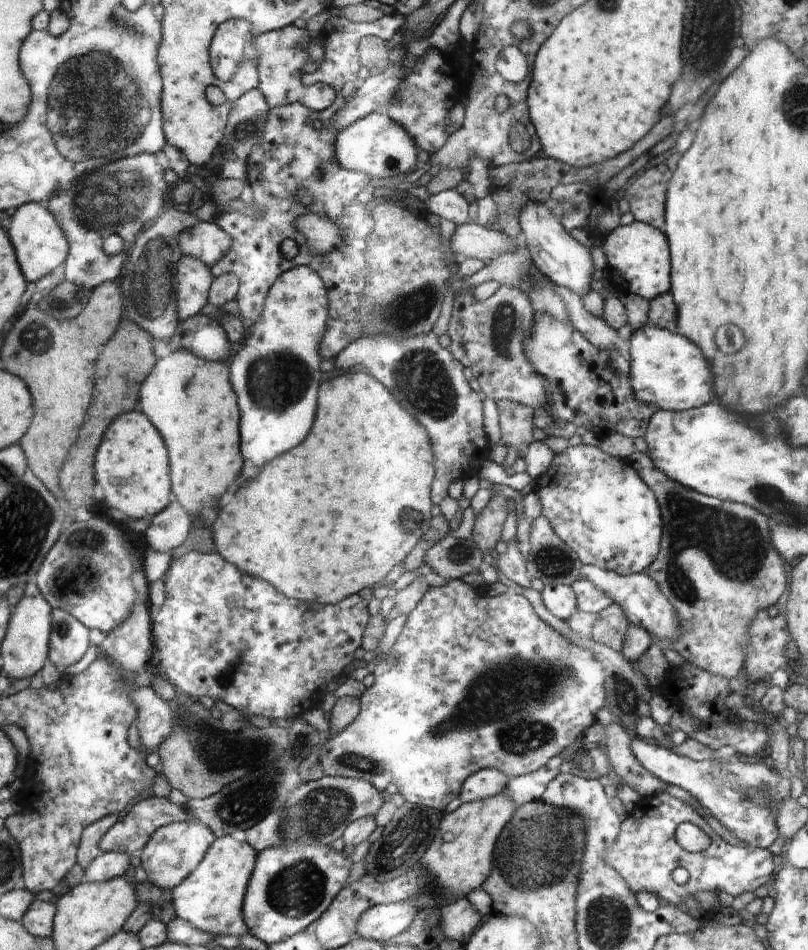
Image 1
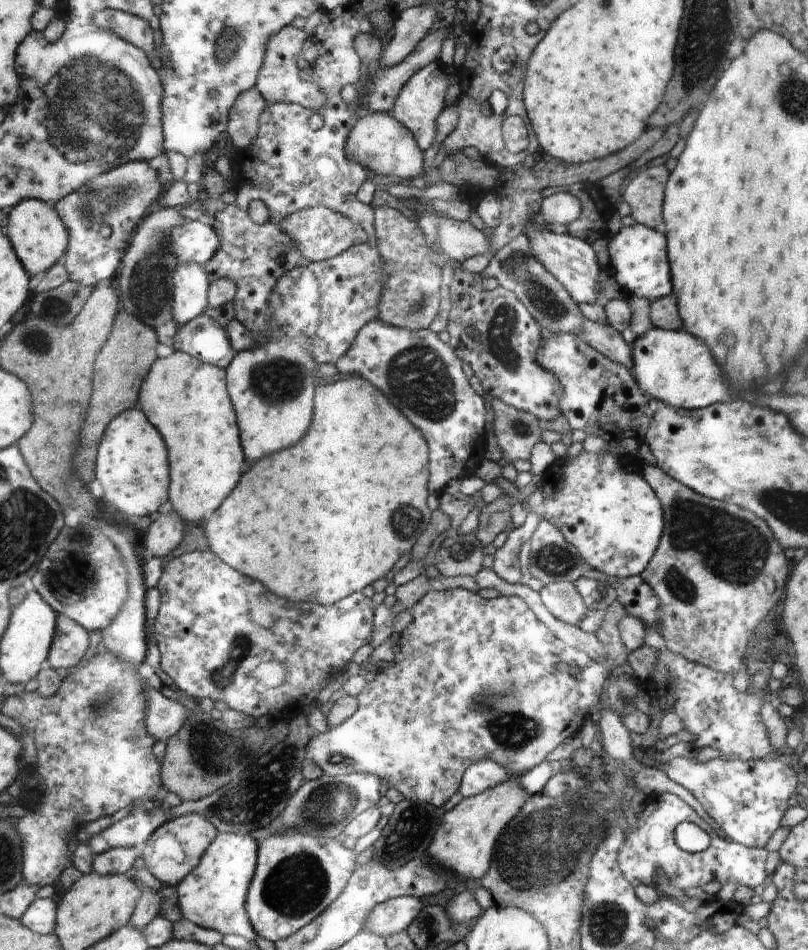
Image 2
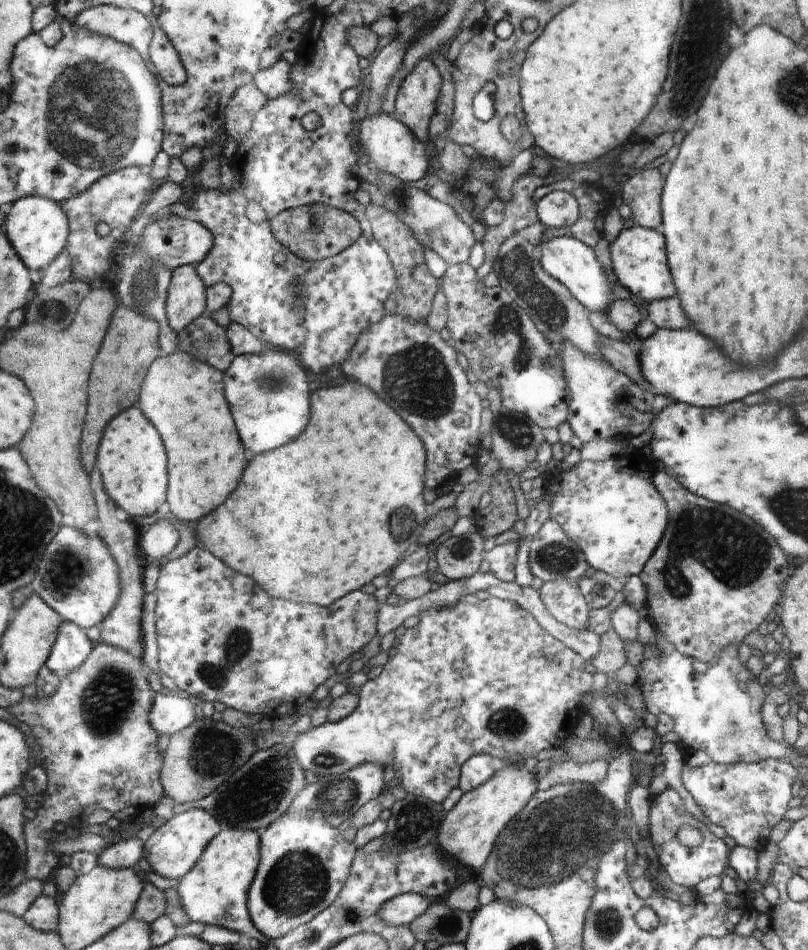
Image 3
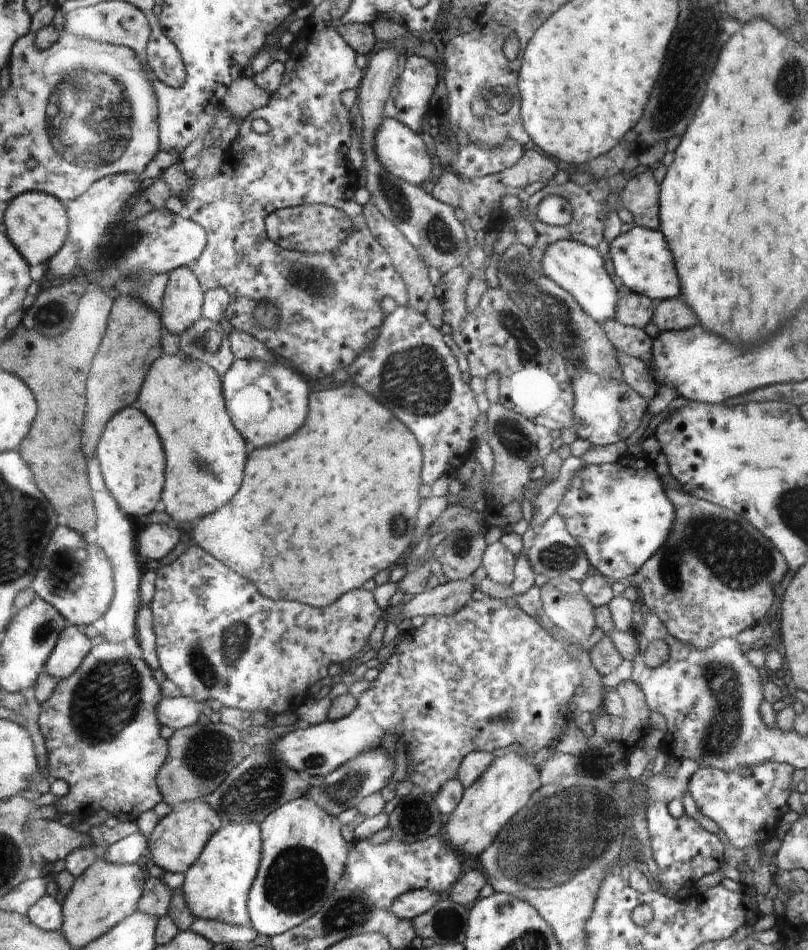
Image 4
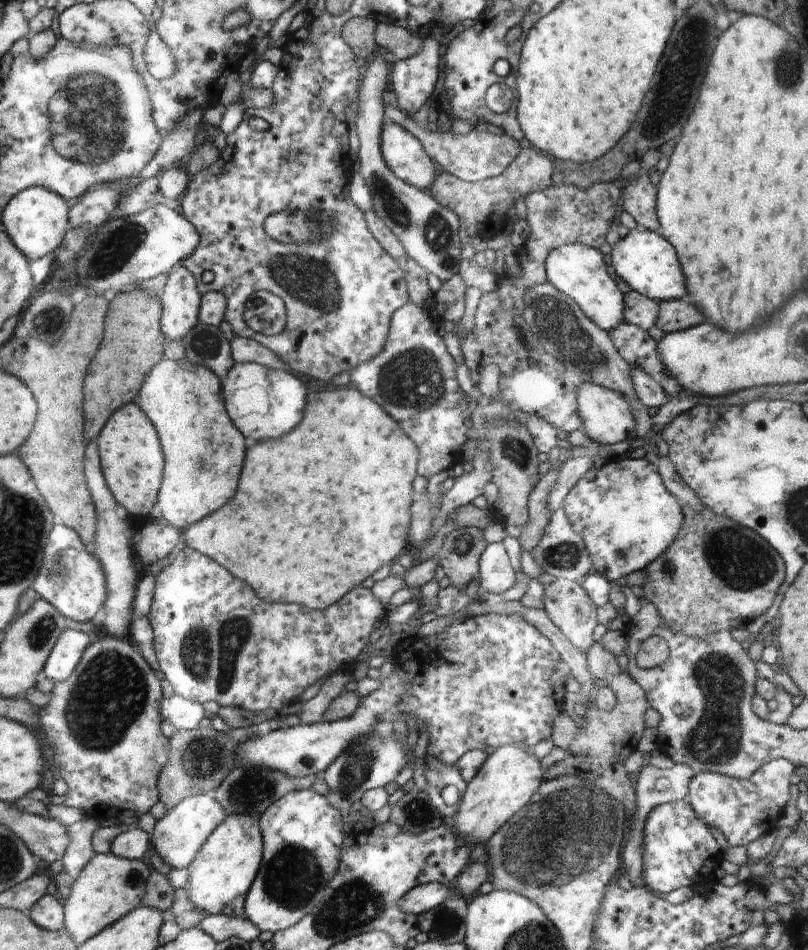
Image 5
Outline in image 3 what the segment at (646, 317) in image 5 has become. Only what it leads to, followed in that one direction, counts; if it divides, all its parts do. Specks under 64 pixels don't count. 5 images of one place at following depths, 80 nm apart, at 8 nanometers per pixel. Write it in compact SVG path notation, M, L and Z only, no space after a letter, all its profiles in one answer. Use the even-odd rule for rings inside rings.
M642 298L616 299L608 312L610 322L620 331L633 333L637 324L647 316L647 304Z

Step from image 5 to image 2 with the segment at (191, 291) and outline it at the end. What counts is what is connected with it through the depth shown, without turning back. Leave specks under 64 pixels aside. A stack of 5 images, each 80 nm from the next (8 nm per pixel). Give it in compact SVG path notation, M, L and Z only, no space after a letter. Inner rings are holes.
M178 264L173 272L173 319L178 326L189 323L206 308L208 275L203 265Z

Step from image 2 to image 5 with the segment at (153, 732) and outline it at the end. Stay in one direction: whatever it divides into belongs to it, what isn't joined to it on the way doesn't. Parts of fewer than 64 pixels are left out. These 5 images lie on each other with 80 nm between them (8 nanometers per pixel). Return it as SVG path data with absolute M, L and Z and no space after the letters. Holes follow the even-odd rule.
M176 694L166 698L161 712L166 722L170 722L177 729L193 729L206 723L202 703Z

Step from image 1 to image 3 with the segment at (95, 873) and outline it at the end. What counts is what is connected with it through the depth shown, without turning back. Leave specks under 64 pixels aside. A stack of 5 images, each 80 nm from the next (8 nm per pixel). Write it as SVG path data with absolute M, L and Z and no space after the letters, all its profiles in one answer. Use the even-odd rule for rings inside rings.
M138 837L124 839L108 845L97 856L97 864L106 869L136 868L140 858L144 857L144 847Z

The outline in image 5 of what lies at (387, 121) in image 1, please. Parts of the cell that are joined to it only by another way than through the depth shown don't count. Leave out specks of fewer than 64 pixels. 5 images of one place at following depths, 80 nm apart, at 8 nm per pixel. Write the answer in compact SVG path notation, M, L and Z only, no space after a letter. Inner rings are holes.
M394 123L385 125L381 132L381 155L388 168L401 180L410 183L416 188L422 189L430 186L430 182L434 180L434 172L436 166L432 164L429 154L426 154L424 145L410 134L405 128Z

